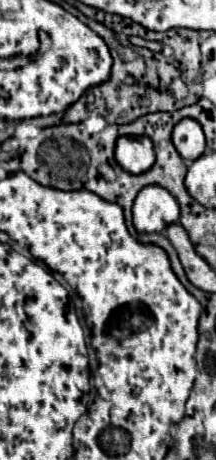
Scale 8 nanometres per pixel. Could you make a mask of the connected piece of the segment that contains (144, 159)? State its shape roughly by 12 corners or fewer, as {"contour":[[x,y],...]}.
{"contour":[[121,137],[115,159],[133,175],[155,163],[153,143]]}

